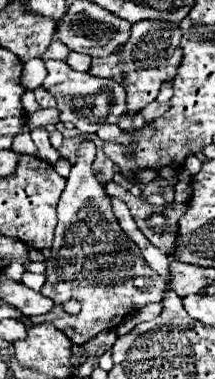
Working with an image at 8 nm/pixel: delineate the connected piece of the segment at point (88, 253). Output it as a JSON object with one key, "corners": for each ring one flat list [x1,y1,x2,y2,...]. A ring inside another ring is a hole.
{"corners":[[80,143,76,155,78,161,70,171,66,189,58,201,58,225,54,229,52,253,44,261,46,283,42,287,42,295,52,299,54,307,46,315,28,319,32,323,50,321,64,331,74,345,84,345,102,329,118,327,130,311,148,303,160,303,166,283,146,265,136,243,122,231,112,211,112,197,94,177,94,143],[68,299,78,299,82,303,82,311,74,317,62,309,62,303]]}

